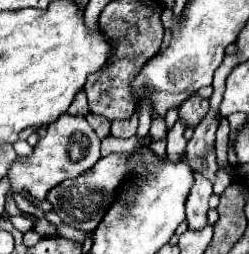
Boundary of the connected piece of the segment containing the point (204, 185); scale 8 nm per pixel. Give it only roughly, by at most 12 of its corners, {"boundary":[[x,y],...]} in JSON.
{"boundary":[[200,172],[186,202],[188,230],[202,230],[208,220],[212,182]]}

